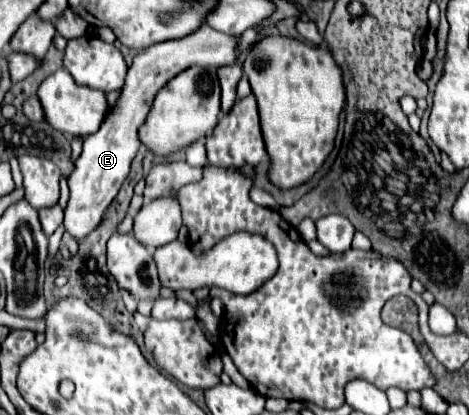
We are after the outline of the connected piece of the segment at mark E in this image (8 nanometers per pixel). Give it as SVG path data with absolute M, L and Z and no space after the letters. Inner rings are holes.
M201 26L201 30L195 30L193 34L187 34L179 40L161 42L157 46L149 46L141 54L135 56L125 86L121 90L121 98L113 106L113 110L107 114L101 128L87 136L83 140L83 152L75 162L75 170L69 176L69 202L65 208L65 232L71 234L71 238L79 244L83 242L101 222L107 206L117 196L123 180L129 174L131 160L141 148L139 140L139 126L143 126L157 92L179 72L183 72L189 66L203 66L203 68L219 68L235 62L235 46L237 38L217 32L209 26Z

